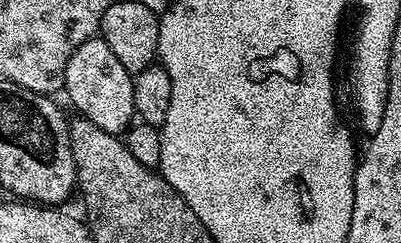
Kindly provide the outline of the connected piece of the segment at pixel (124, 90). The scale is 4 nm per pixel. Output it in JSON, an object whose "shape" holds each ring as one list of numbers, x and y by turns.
{"shape":[[99,37,86,41,74,49,70,61,66,65,64,91,68,99,77,107,83,118,94,121,98,129,106,129,106,133,120,135,133,126,136,110,134,109,134,76,122,69,122,61,114,57,110,45]]}

